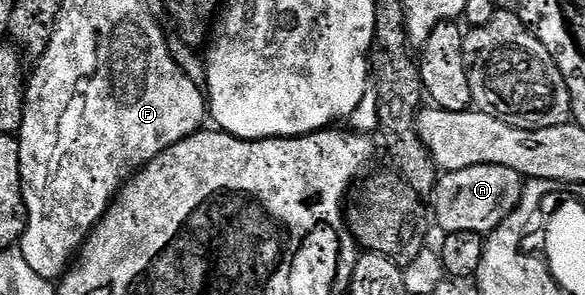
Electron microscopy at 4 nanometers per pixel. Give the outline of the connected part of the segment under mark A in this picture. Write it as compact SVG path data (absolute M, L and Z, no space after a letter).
M497 164L466 166L466 170L444 172L431 194L432 212L441 233L479 232L490 234L520 205L526 180L520 173Z

